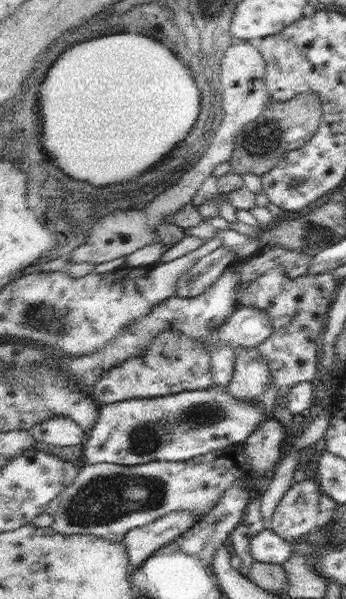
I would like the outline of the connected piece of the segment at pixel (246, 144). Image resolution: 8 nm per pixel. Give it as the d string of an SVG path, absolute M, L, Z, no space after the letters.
M306 92L290 101L270 101L267 111L258 120L252 121L239 135L231 165L233 172L244 175L254 173L260 176L271 172L287 153L300 149L321 130L325 119L321 95Z

